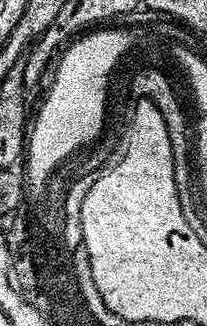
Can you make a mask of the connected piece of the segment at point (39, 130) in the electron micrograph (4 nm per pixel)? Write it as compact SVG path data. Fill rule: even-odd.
M115 26L97 28L78 37L65 48L53 74L55 80L39 110L36 120L34 117L27 136L25 153L25 165L27 164L25 182L27 186L32 182L41 182L41 178L45 178L45 170L52 169L53 163L66 154L63 150L68 151L70 147L77 146L77 143L84 142L84 140L89 138L89 135L94 134L94 131L97 130L97 122L101 120L101 106L109 101L110 87L105 82L107 72L113 66L113 62L117 60L117 56L127 48L127 44L130 44L131 36L131 30L127 28L124 31L115 29ZM55 144L63 146L61 154L57 154L57 156L55 156L55 152L51 154L51 146L55 146Z

